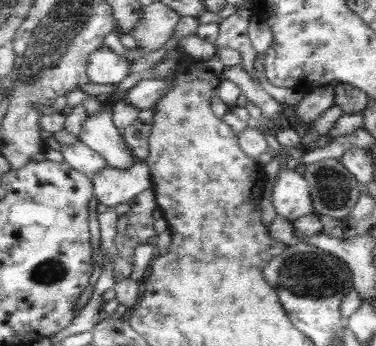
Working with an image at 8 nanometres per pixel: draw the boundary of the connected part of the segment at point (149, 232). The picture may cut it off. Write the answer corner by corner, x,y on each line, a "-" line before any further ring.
154,187
138,195
130,205
131,210
120,217
119,234
115,239
118,244
116,278
121,281
134,273
136,248
140,244
153,243
159,235
156,233
154,213
160,205

